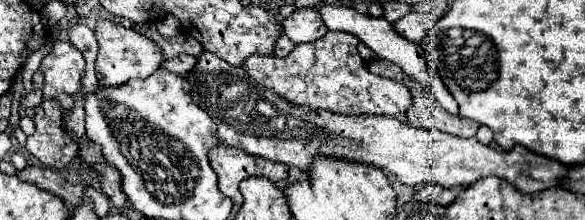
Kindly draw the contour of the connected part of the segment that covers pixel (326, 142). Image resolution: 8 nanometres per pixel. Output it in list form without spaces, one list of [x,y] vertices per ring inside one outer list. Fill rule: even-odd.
[[[209,51],[201,53],[197,65],[183,77],[191,83],[191,97],[195,103],[199,103],[199,107],[203,107],[203,111],[215,121],[215,135],[221,145],[237,147],[249,155],[293,165],[303,171],[311,167],[315,155],[335,155],[375,165],[409,187],[421,183],[467,187],[479,179],[497,175],[515,185],[521,193],[559,187],[559,181],[569,171],[563,163],[537,155],[523,145],[517,145],[511,151],[501,151],[479,143],[475,137],[463,139],[441,131],[415,129],[393,117],[339,115],[333,111],[313,111],[311,107],[293,105],[273,91],[267,91],[261,83],[255,83],[255,79],[251,79],[241,67],[233,67]]]

